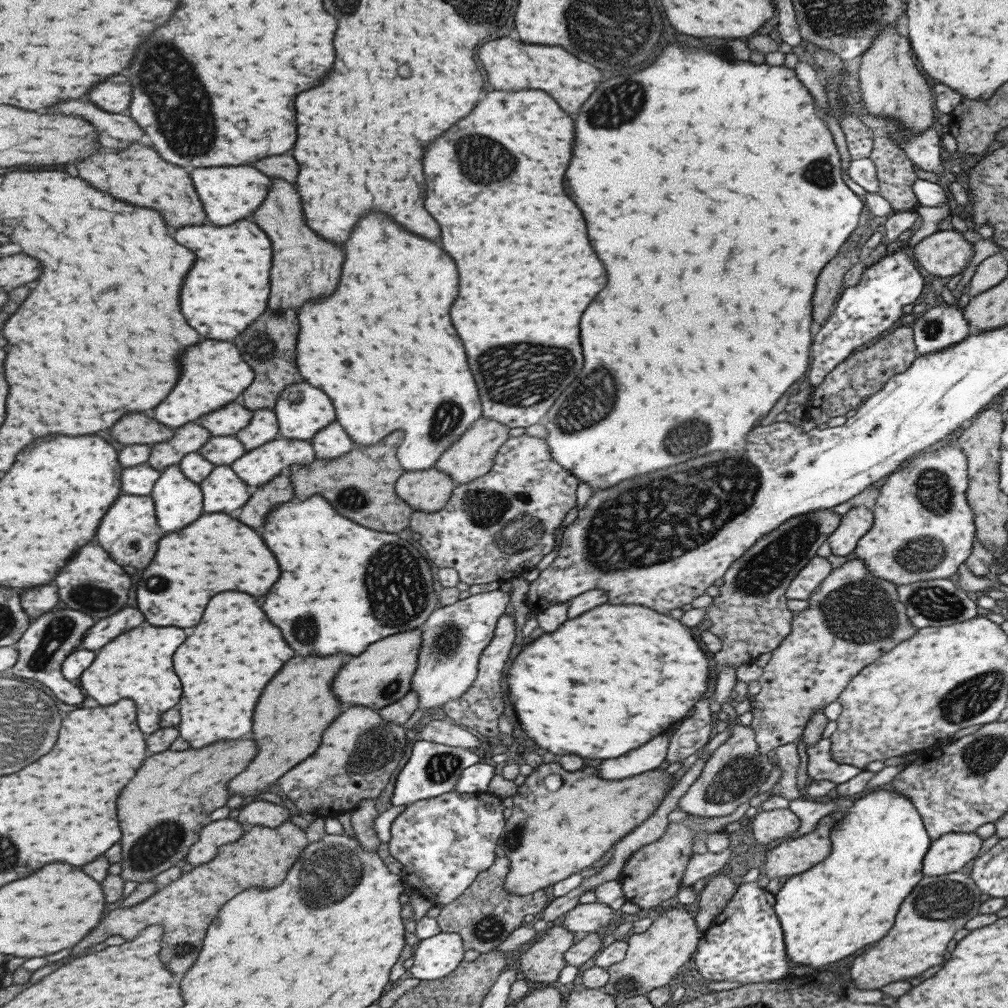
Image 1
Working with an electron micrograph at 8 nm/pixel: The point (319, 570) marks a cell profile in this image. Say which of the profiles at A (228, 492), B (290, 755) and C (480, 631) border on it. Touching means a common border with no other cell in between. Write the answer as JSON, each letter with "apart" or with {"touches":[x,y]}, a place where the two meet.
{"A":"apart","B":{"touches":[322,655]},"C":{"touches":[428,615]}}

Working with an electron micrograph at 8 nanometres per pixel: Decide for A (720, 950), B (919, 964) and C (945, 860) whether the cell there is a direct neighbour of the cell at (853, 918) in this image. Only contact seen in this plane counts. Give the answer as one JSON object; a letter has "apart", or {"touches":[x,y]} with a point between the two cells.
{"A":{"touches":[779,926]},"B":{"touches":[897,910]},"C":{"touches":[922,858]}}

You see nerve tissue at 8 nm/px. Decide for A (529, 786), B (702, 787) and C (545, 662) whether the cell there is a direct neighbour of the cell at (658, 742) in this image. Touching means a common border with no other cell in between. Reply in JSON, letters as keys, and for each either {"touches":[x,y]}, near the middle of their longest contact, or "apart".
{"A":{"touches":[621,778]},"B":"apart","C":{"touches":[635,747]}}

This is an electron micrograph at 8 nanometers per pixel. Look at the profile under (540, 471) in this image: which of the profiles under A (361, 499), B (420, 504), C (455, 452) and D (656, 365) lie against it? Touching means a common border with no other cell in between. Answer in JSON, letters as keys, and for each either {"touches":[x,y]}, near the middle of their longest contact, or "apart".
{"A":{"touches":[408,521]},"B":{"touches":[440,507]},"C":{"touches":[490,465]},"D":{"touches":[559,463]}}

